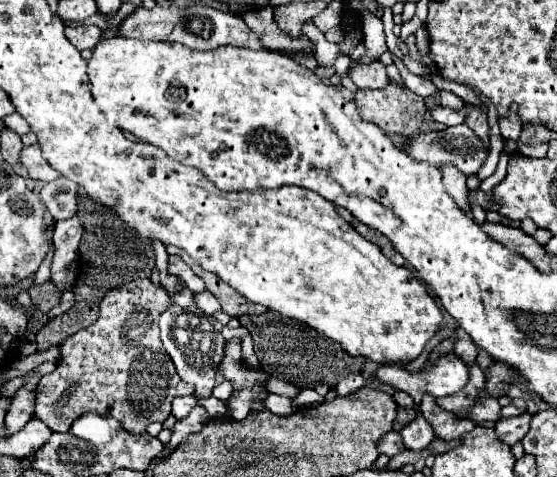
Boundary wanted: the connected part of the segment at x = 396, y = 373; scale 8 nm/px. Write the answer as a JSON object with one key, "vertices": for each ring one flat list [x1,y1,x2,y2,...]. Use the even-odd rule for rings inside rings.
{"vertices":[[451,351,435,365,425,365,421,371,411,375,403,367,383,365,377,369,377,379,409,393,419,405,423,393,431,393,433,397,459,393,469,383,469,367]]}

